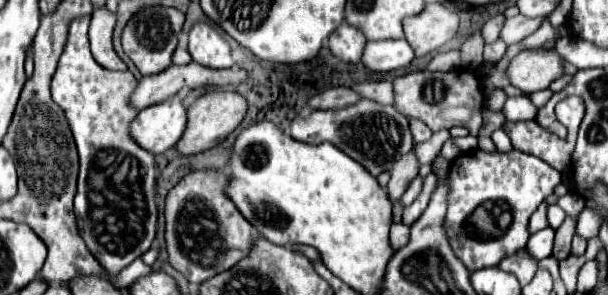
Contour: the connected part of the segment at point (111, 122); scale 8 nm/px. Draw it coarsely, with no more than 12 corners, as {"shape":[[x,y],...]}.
{"shape":[[89,17],[51,79],[79,151],[75,215],[117,271],[157,233],[157,167],[129,137],[131,71],[101,67]]}

